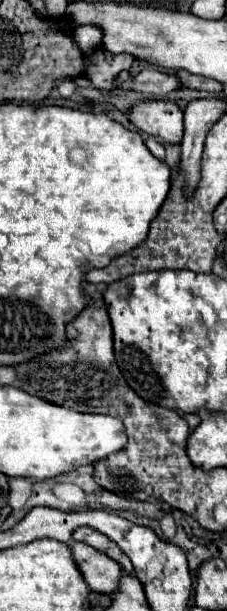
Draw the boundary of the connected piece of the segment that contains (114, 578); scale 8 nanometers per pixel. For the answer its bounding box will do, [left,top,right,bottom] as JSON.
[72,543,124,595]

